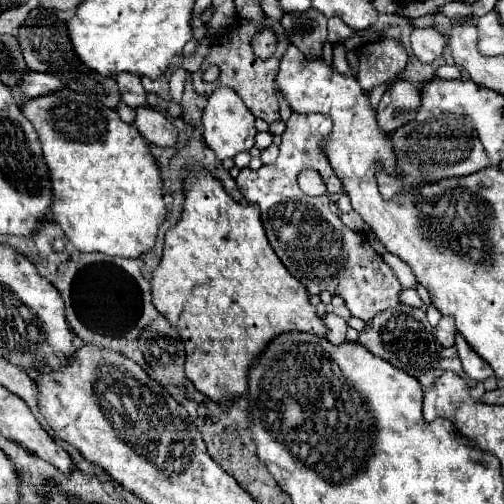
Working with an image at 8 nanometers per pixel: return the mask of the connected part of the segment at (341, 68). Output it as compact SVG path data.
M339 40L333 47L333 65L342 74L350 75L352 70L346 59L345 40Z

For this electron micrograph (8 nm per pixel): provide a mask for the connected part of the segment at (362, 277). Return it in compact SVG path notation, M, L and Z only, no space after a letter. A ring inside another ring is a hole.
M294 112L286 122L286 132L282 134L278 160L274 164L262 166L260 170L240 170L236 184L246 202L260 206L270 246L274 248L282 264L288 268L288 272L296 280L300 280L310 294L320 294L328 290L330 294L342 296L352 316L370 322L378 312L384 312L400 304L402 286L396 274L384 262L384 258L370 248L364 234L348 230L346 226L342 228L340 216L330 210L328 196L310 198L300 190L296 182L302 170L312 168L320 172L328 192L342 190L340 178L334 174L332 166L328 164L328 158L320 150L320 140L326 138L330 128L332 120L326 114ZM292 214L304 214L304 220L296 222Z

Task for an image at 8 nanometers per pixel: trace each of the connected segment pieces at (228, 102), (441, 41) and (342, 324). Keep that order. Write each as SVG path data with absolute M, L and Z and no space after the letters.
M218 86L212 96L208 98L208 104L204 108L202 114L202 136L206 140L206 144L214 150L218 160L226 160L226 158L234 158L240 152L248 152L254 146L254 136L256 136L256 128L254 128L254 116L252 112L246 108L246 104L238 98L236 92Z
M412 28L410 44L416 58L420 58L422 62L432 62L438 56L442 56L446 38L438 34L434 28Z
M326 314L324 316L324 324L328 326L328 334L326 338L332 342L332 344L342 344L346 340L346 320L342 320L340 316L336 314Z

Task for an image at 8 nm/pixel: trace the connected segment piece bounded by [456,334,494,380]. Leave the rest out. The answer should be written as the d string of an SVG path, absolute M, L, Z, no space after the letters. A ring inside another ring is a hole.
M456 334L456 348L458 348L458 358L460 358L462 368L468 374L468 378L472 378L472 380L486 380L486 378L494 376L494 370L490 368L490 364L486 360L482 360L468 346L468 342L464 342L462 334Z

